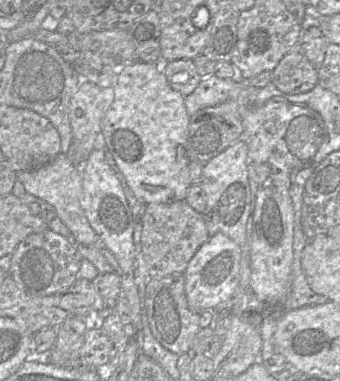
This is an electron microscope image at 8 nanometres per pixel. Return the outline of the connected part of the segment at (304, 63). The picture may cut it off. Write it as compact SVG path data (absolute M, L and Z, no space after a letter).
M299 44L281 59L271 74L272 83L291 95L309 92L319 82L317 68L307 59Z

